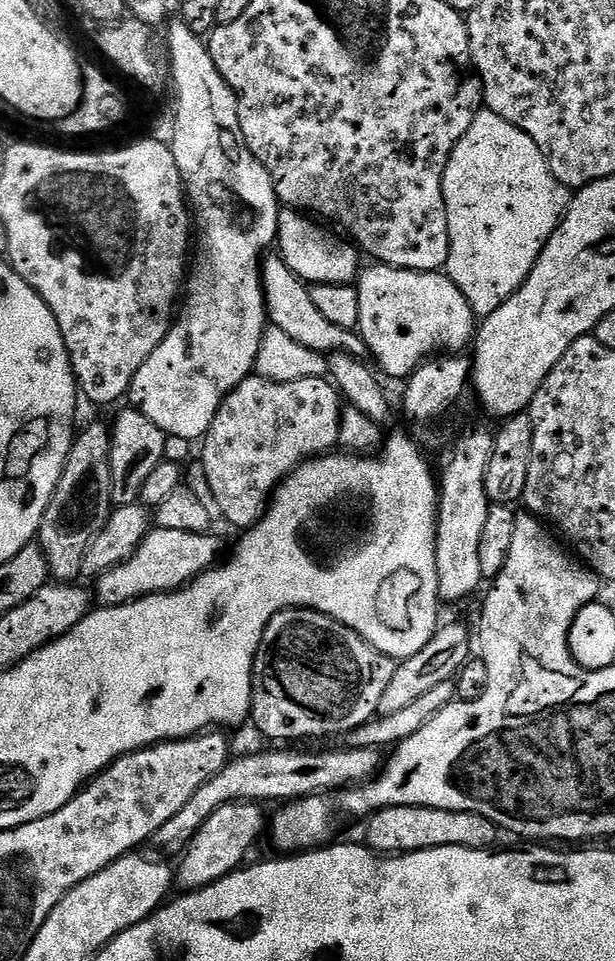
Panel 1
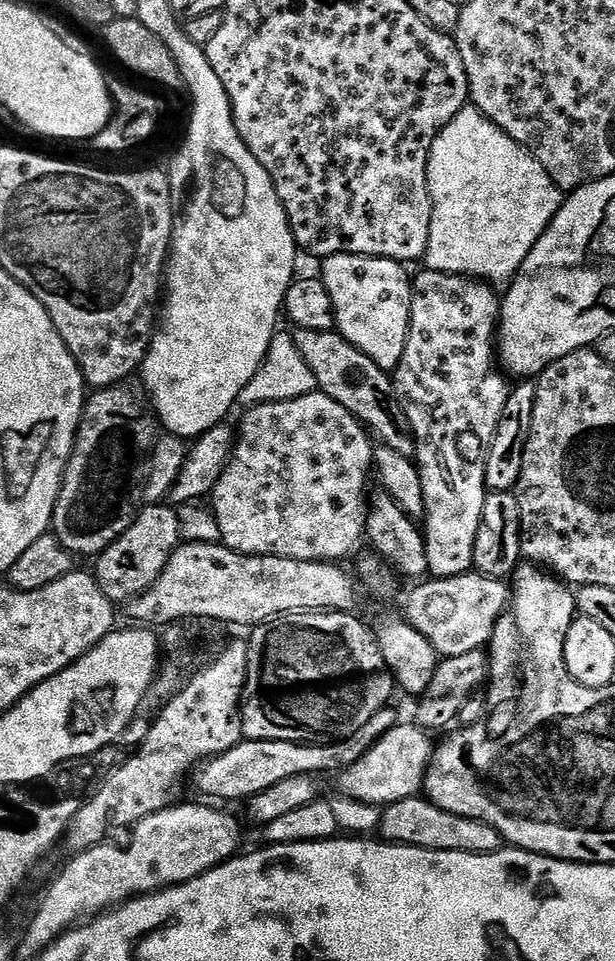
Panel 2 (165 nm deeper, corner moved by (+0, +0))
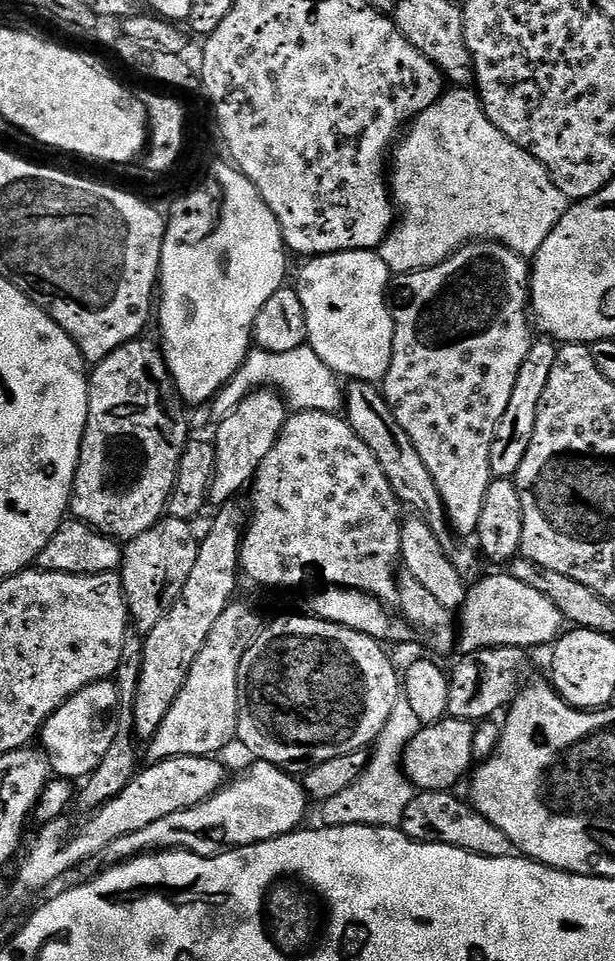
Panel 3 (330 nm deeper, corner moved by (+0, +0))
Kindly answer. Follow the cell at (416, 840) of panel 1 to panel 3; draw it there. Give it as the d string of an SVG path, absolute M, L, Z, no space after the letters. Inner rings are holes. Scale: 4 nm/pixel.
M417 791L406 808L399 829L419 844L445 844L486 858L506 858L514 852L510 838L506 838L490 818L482 818L467 799L459 800L452 792Z

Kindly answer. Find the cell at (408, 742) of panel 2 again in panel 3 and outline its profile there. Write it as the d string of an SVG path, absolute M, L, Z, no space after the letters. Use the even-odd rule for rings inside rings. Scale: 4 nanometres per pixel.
M445 718L437 724L423 725L406 746L402 769L414 789L422 792L452 792L460 779L473 771L474 730L471 720Z

